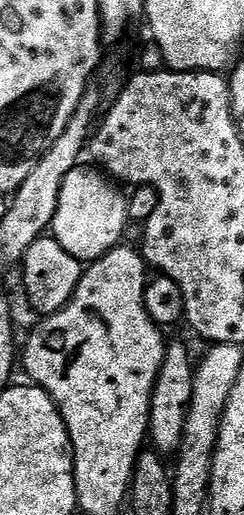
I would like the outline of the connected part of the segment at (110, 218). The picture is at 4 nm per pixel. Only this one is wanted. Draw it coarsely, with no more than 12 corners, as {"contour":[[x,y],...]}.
{"contour":[[103,170],[66,177],[50,231],[99,261],[130,227],[129,196]]}

